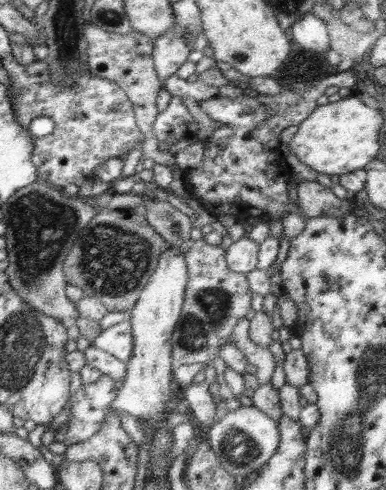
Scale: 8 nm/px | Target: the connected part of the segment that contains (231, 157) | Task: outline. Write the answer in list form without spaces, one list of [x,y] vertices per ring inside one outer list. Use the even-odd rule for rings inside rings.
[[[349,69],[325,77],[318,84],[301,91],[284,89],[276,95],[258,92],[256,97],[244,94],[234,98],[214,96],[200,103],[210,118],[224,125],[214,129],[213,136],[205,144],[202,166],[184,171],[186,190],[200,198],[200,210],[214,218],[234,216],[241,222],[260,216],[270,221],[277,220],[282,225],[282,235],[290,240],[298,237],[306,229],[307,220],[314,217],[352,215],[353,207],[356,207],[354,201],[339,199],[331,189],[316,181],[302,181],[298,197],[292,203],[288,191],[293,176],[284,154],[282,156],[278,151],[282,131],[308,119],[317,107],[316,99],[332,85],[351,90],[358,85],[358,77],[353,69]]]

